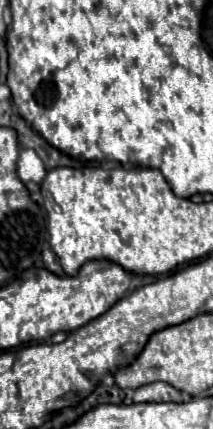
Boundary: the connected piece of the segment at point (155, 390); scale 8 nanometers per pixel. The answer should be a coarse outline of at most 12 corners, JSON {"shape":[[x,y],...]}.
{"shape":[[150,383],[134,391],[134,403],[184,401],[168,383]]}

